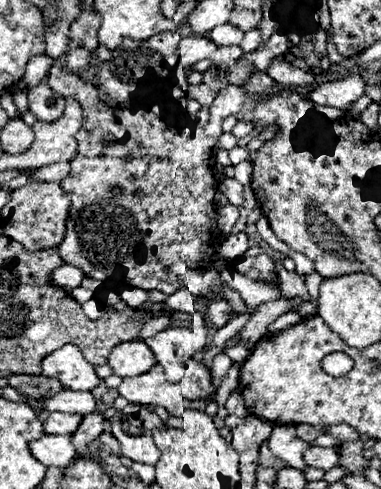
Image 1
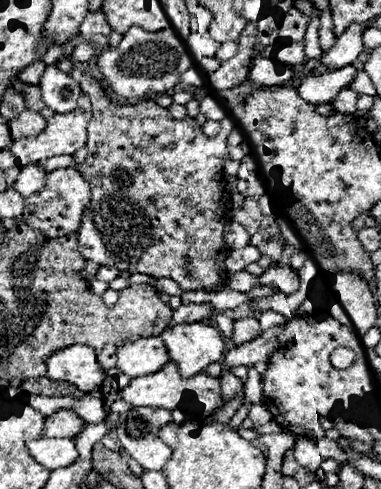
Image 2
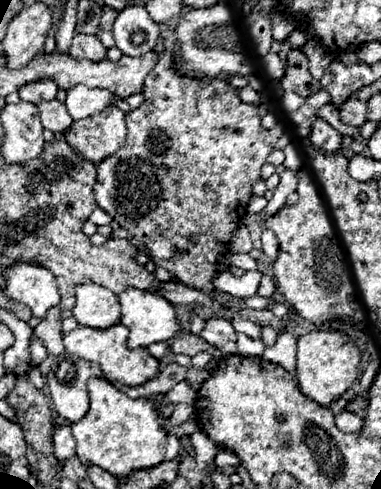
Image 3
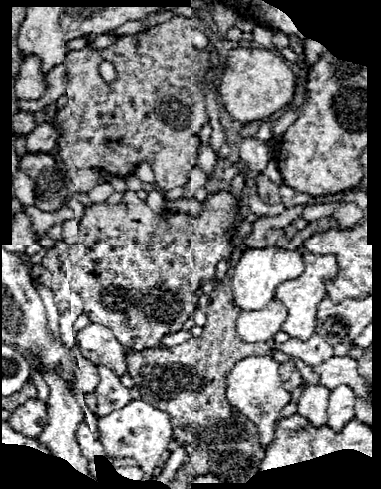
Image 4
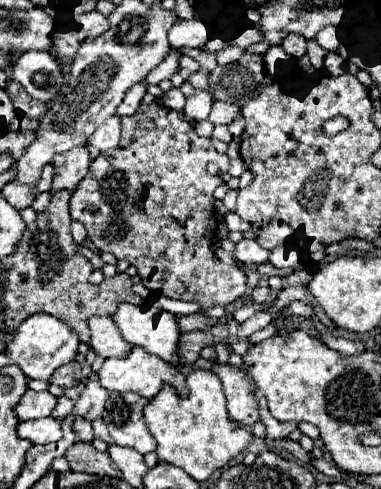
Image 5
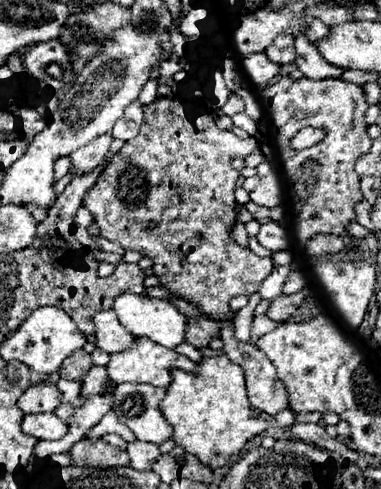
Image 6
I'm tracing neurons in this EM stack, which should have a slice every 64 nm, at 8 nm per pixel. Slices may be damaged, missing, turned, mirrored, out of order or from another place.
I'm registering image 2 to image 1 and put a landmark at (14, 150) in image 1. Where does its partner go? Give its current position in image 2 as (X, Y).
(32, 140)

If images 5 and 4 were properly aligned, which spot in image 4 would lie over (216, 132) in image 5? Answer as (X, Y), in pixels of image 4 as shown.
(95, 197)

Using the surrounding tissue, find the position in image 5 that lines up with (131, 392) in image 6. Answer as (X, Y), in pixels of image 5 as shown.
(118, 399)

